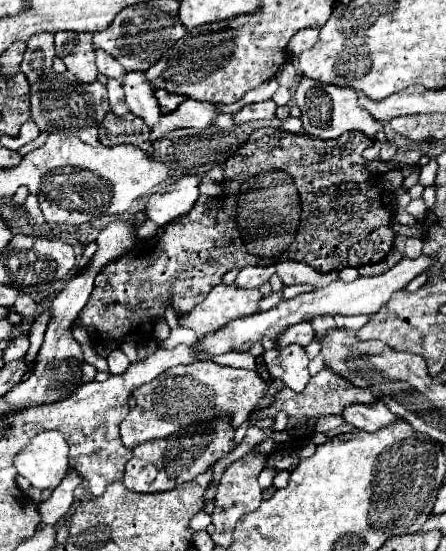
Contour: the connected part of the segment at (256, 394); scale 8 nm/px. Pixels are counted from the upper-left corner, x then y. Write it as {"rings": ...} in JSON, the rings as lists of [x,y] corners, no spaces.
{"rings":[[[213,361],[177,365],[167,373],[161,373],[155,381],[145,383],[133,391],[137,405],[121,423],[121,439],[129,449],[133,449],[143,441],[167,437],[181,427],[189,427],[219,413],[231,413],[233,427],[237,429],[249,419],[249,413],[255,409],[263,393],[267,393],[267,383],[253,371],[223,367]]]}

